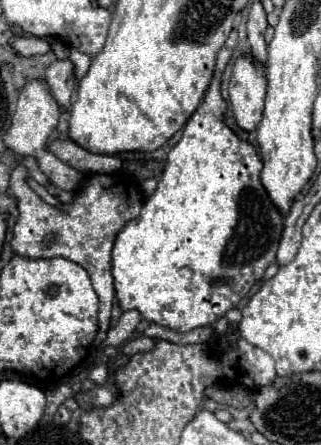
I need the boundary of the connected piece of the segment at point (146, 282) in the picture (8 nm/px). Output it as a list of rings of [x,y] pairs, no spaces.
[[[237,30],[231,32],[223,50],[217,54],[211,86],[195,114],[185,124],[183,138],[169,152],[169,164],[157,190],[147,198],[141,214],[121,228],[111,250],[111,274],[119,308],[123,312],[137,310],[143,320],[161,324],[175,332],[189,332],[199,326],[215,324],[227,310],[235,308],[251,286],[261,280],[267,266],[275,262],[275,252],[283,232],[283,216],[273,206],[259,180],[263,164],[255,148],[249,142],[239,140],[223,120],[227,104],[221,98],[219,82],[235,46]]]

